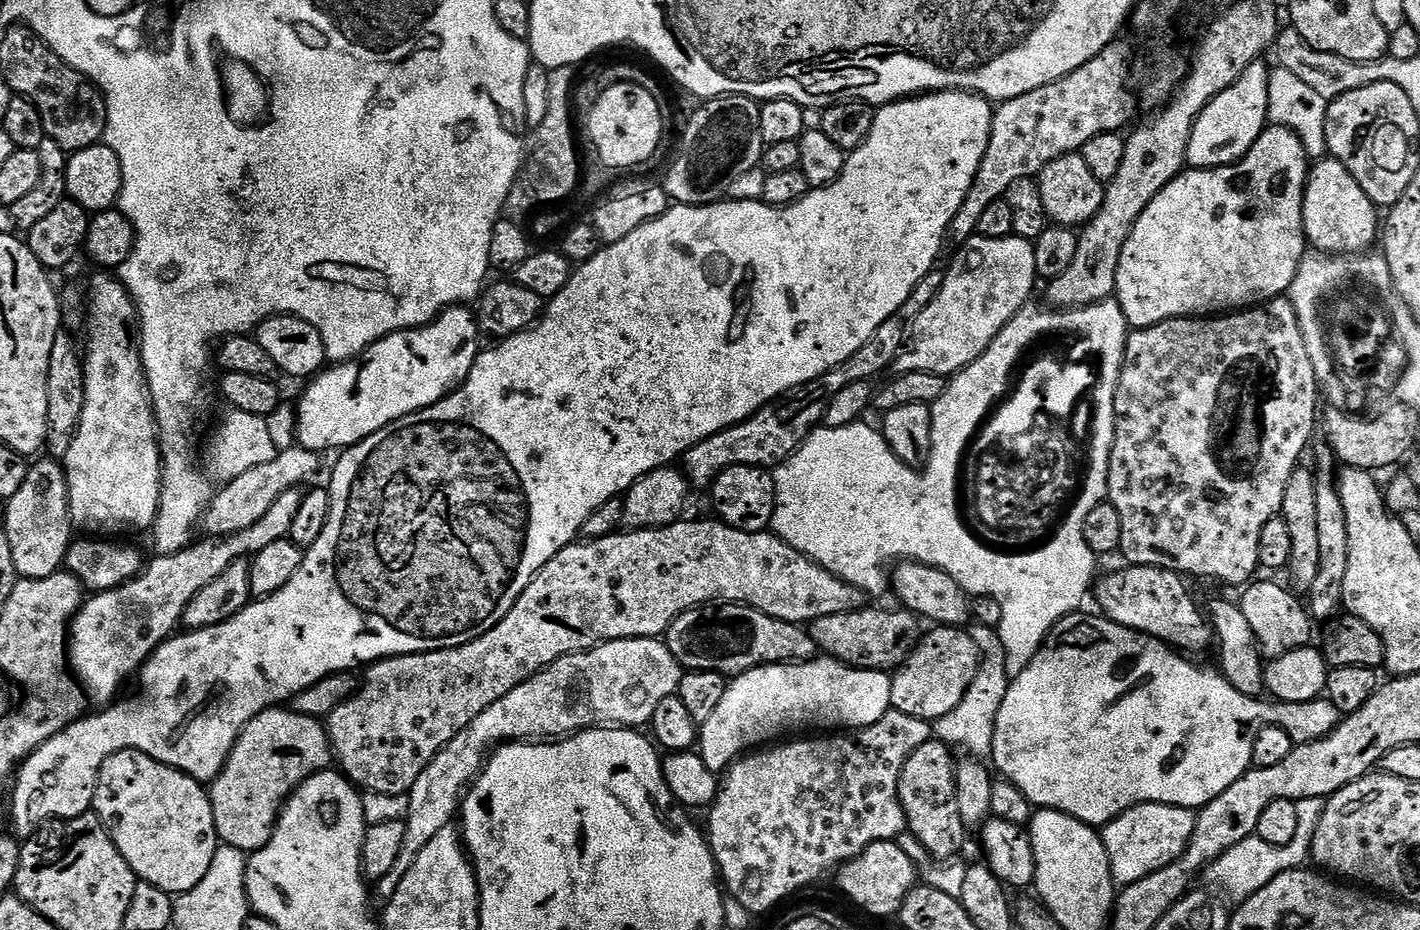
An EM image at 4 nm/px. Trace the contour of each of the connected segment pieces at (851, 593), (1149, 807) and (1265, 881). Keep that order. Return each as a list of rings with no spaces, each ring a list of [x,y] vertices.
[[[681,518],[675,524],[666,525],[664,528],[624,530],[614,532],[606,538],[567,544],[559,554],[550,558],[550,562],[546,562],[546,566],[542,566],[542,570],[532,579],[530,586],[526,586],[526,590],[518,598],[518,602],[514,602],[514,606],[506,614],[506,618],[502,618],[502,622],[498,622],[498,626],[494,626],[494,630],[490,630],[482,638],[469,644],[463,644],[460,648],[447,648],[437,652],[419,652],[413,656],[391,656],[388,660],[377,660],[367,669],[368,677],[362,680],[352,696],[326,717],[328,742],[332,746],[335,763],[337,765],[340,763],[339,771],[347,776],[357,789],[364,792],[406,794],[412,789],[414,782],[418,782],[418,774],[422,774],[422,770],[426,770],[426,766],[436,754],[441,752],[459,732],[466,730],[466,726],[470,726],[470,722],[474,722],[474,718],[478,718],[478,714],[482,714],[482,710],[486,710],[486,706],[490,706],[494,702],[498,702],[498,698],[510,694],[510,690],[514,690],[514,686],[526,682],[535,672],[549,668],[551,664],[558,662],[564,656],[589,652],[592,648],[597,648],[598,645],[611,640],[663,637],[667,633],[668,627],[683,612],[689,612],[692,608],[702,608],[713,602],[745,604],[748,608],[758,610],[770,618],[808,626],[818,618],[826,618],[830,614],[842,614],[843,612],[859,612],[861,608],[865,607],[865,593],[855,588],[853,584],[847,584],[845,580],[838,578],[830,570],[826,570],[816,561],[810,559],[805,552],[799,552],[797,548],[790,546],[771,531],[743,532],[730,527],[729,524],[723,523],[719,519],[711,519],[687,520],[687,518]]]
[[[1139,804],[1103,825],[1102,835],[1113,881],[1120,886],[1133,884],[1146,878],[1146,874],[1154,874],[1154,870],[1170,866],[1170,862],[1186,850],[1195,825],[1196,812],[1179,808],[1177,804]]]
[[[1306,798],[1299,801],[1300,834],[1294,842],[1286,842],[1286,846],[1270,846],[1270,842],[1262,842],[1256,835],[1238,842],[1226,854],[1222,854],[1210,866],[1212,880],[1221,888],[1221,893],[1229,892],[1236,902],[1243,902],[1258,894],[1262,886],[1270,886],[1278,874],[1292,872],[1296,868],[1304,868],[1309,863],[1312,855],[1312,839],[1314,830],[1318,830],[1318,822],[1322,818],[1325,801],[1321,798]]]

